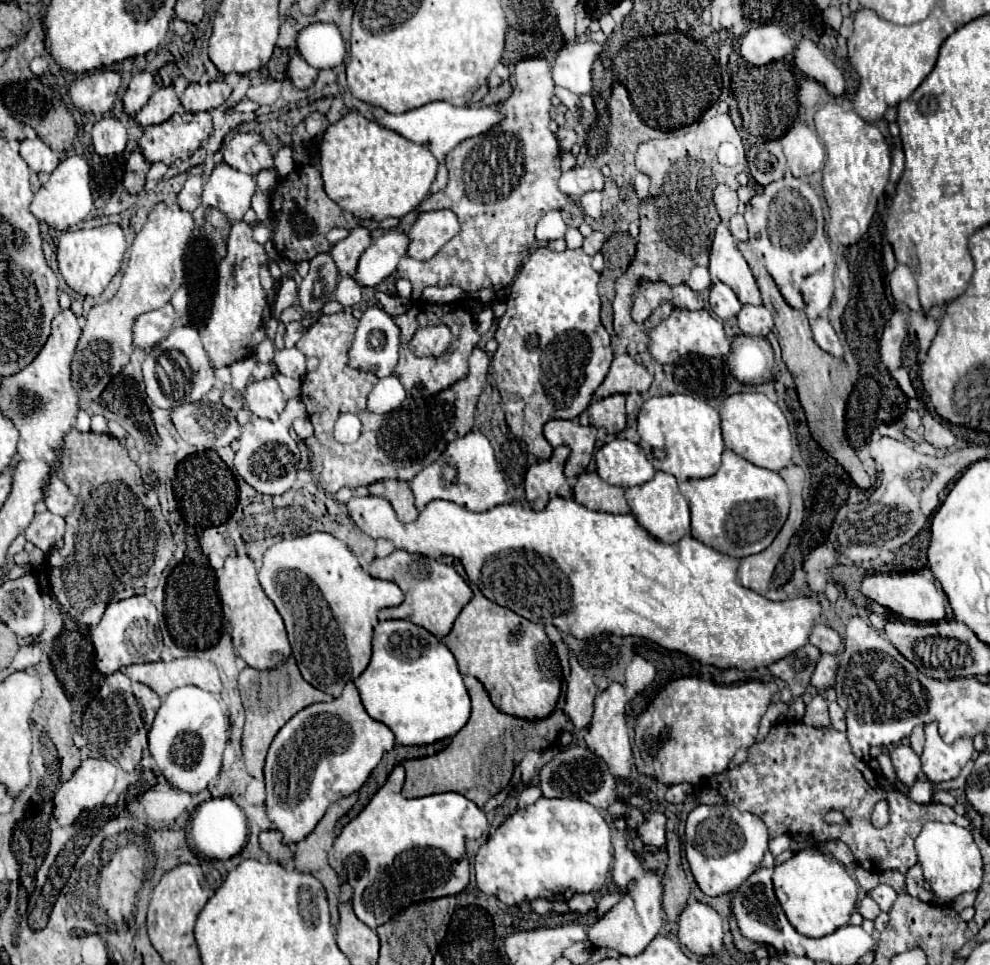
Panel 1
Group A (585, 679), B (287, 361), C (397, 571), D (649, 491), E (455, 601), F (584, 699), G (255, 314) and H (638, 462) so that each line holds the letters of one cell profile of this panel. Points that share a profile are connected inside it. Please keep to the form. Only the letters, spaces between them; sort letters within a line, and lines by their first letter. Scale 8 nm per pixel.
A F
B
C E
D
G
H

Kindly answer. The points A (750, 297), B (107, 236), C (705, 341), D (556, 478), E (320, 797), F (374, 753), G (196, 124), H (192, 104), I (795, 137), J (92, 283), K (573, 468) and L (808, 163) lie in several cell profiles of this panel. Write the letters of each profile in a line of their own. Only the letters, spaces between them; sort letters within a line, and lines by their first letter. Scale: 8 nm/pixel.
A
B J
C
D
E F
G
H
I L
K

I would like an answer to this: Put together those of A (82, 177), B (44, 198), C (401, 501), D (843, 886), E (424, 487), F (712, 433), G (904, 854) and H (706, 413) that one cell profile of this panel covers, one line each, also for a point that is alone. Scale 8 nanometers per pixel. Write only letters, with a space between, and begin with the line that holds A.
A B
C
D
E
F H
G

